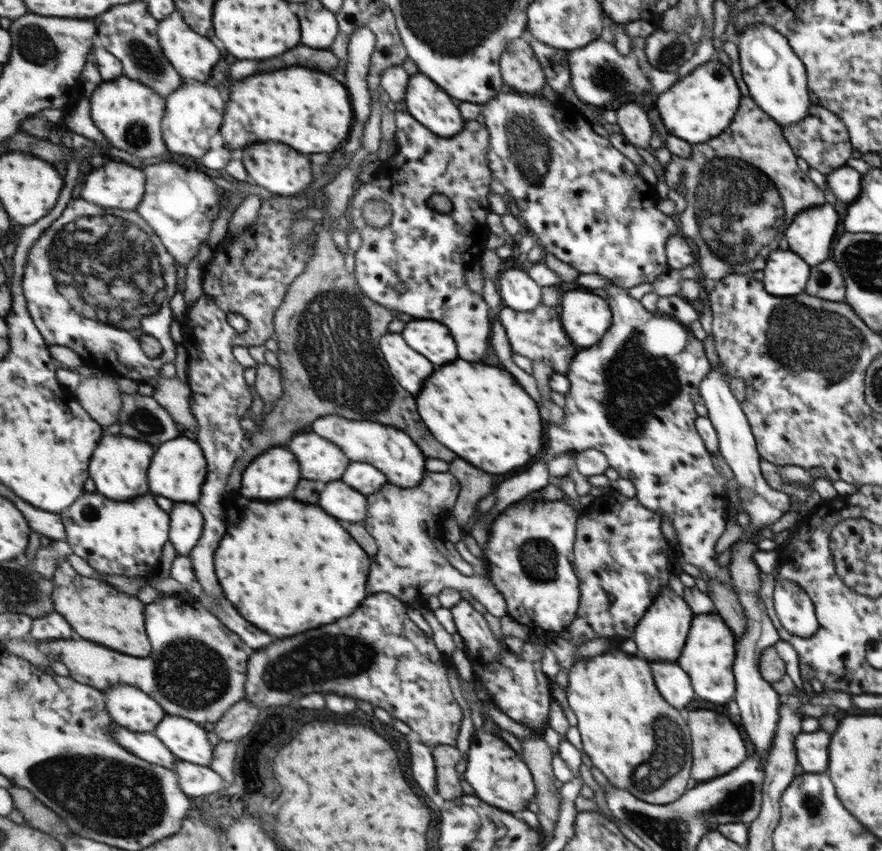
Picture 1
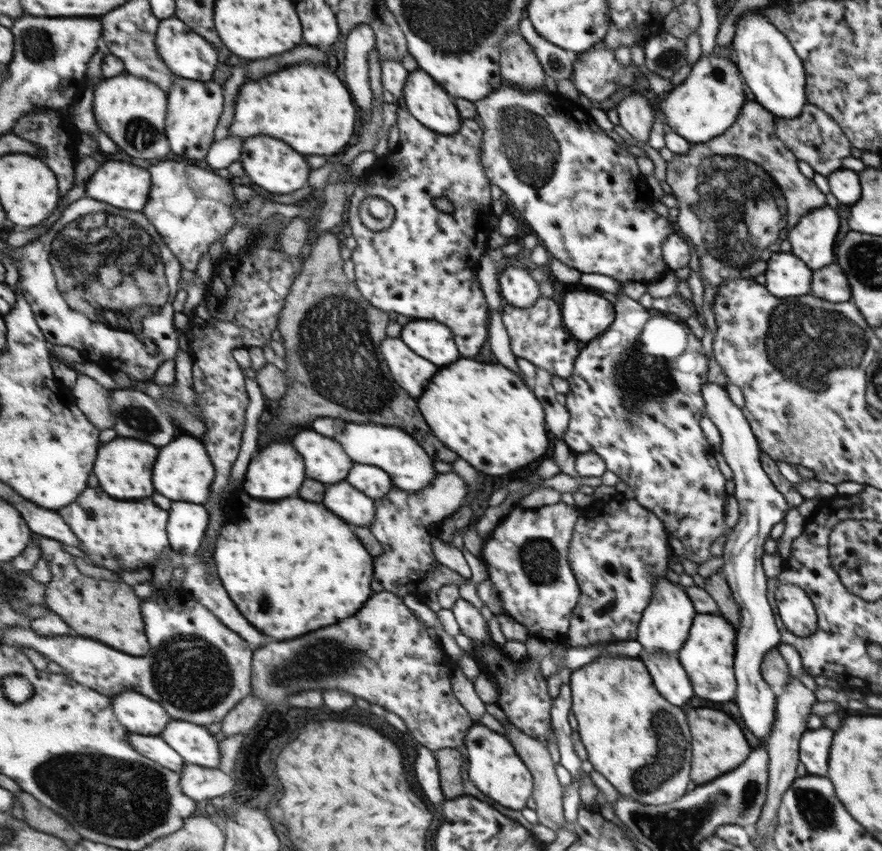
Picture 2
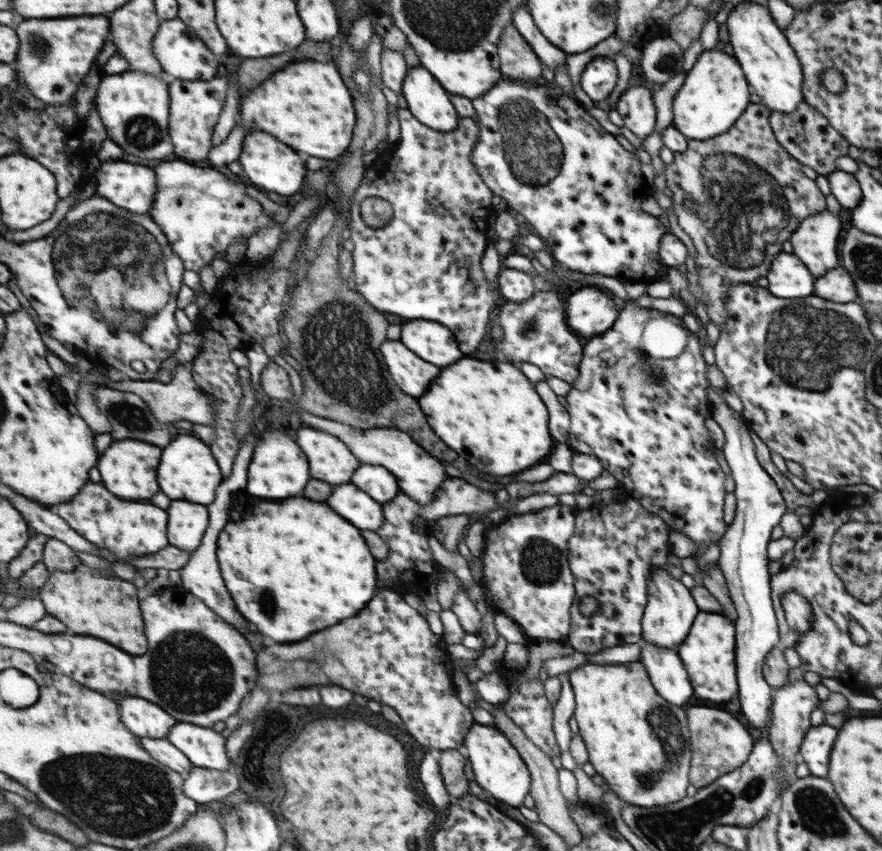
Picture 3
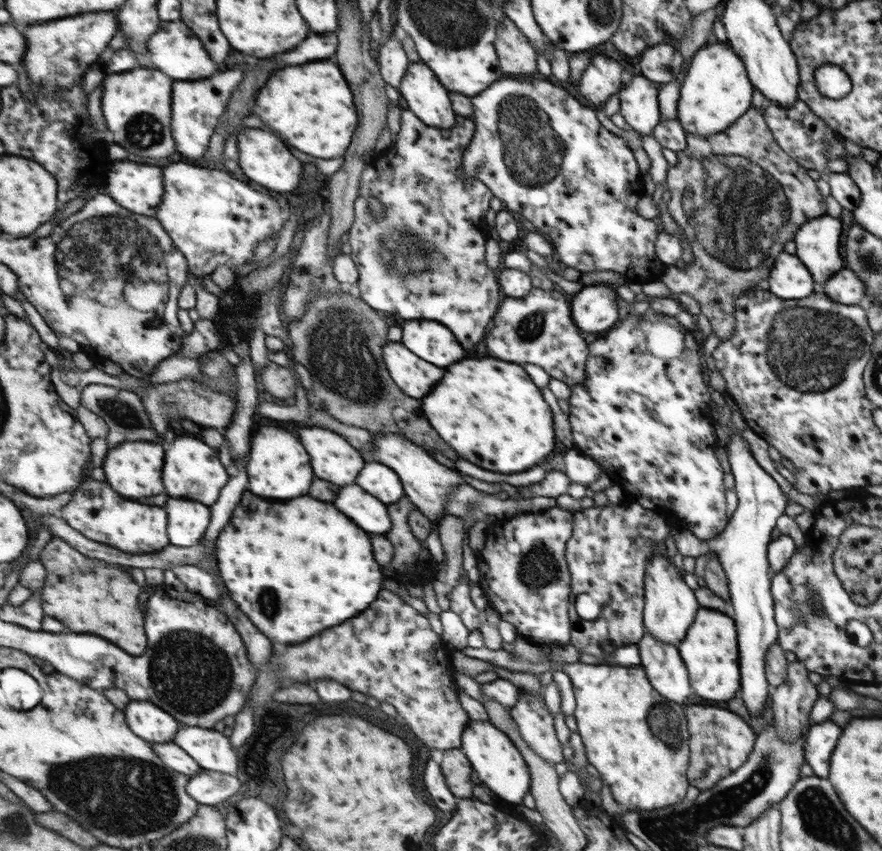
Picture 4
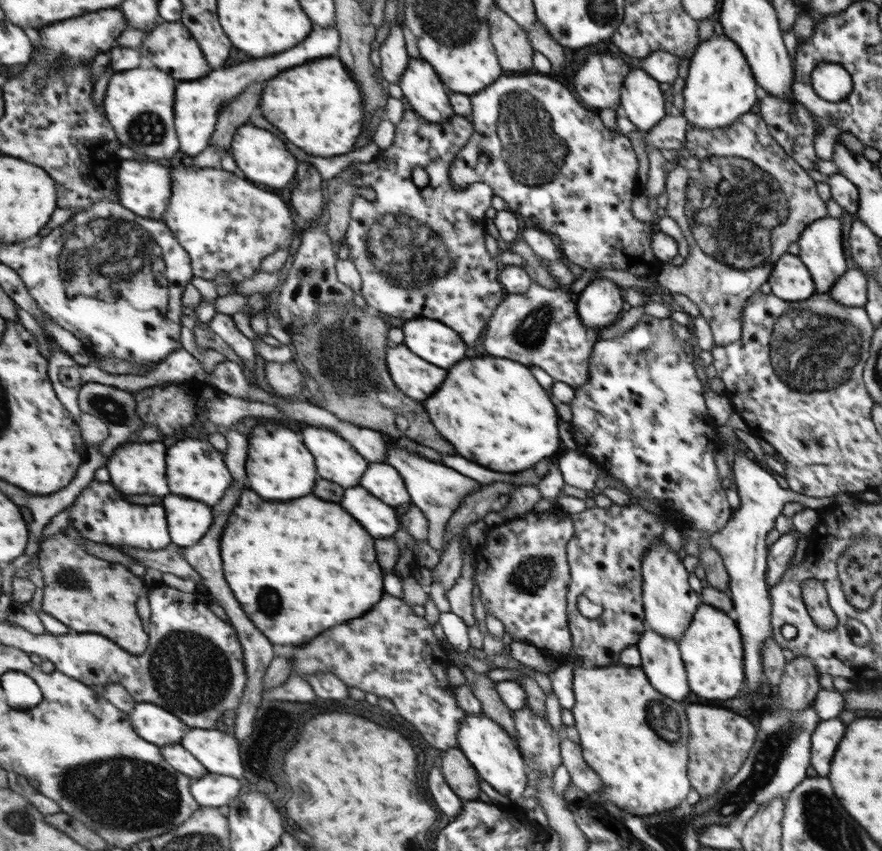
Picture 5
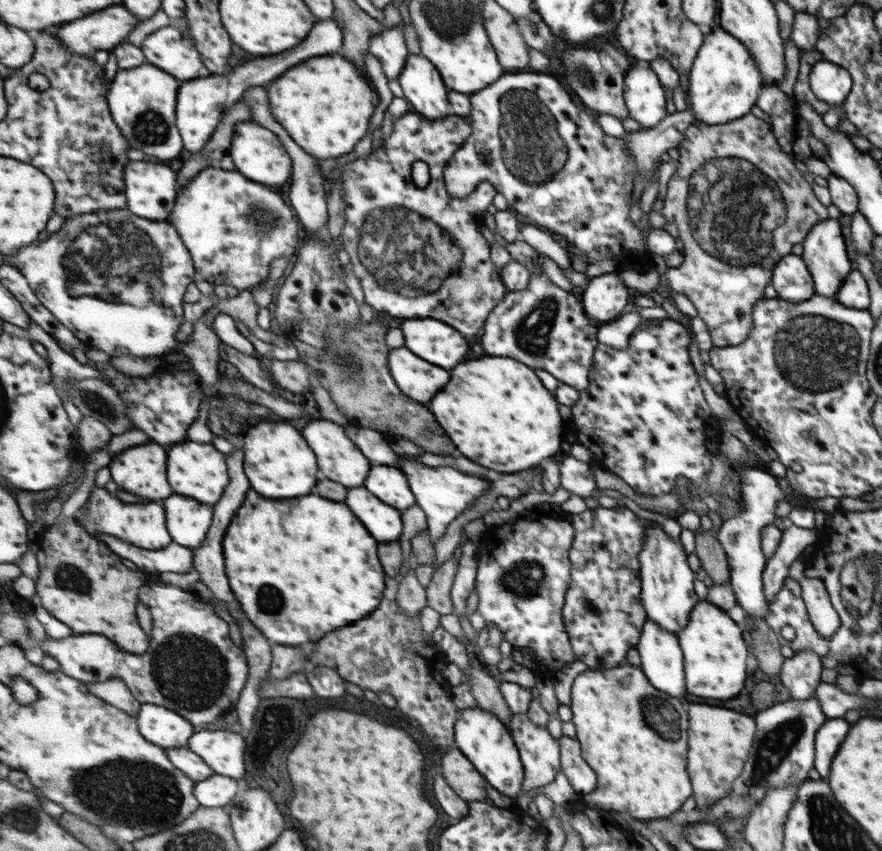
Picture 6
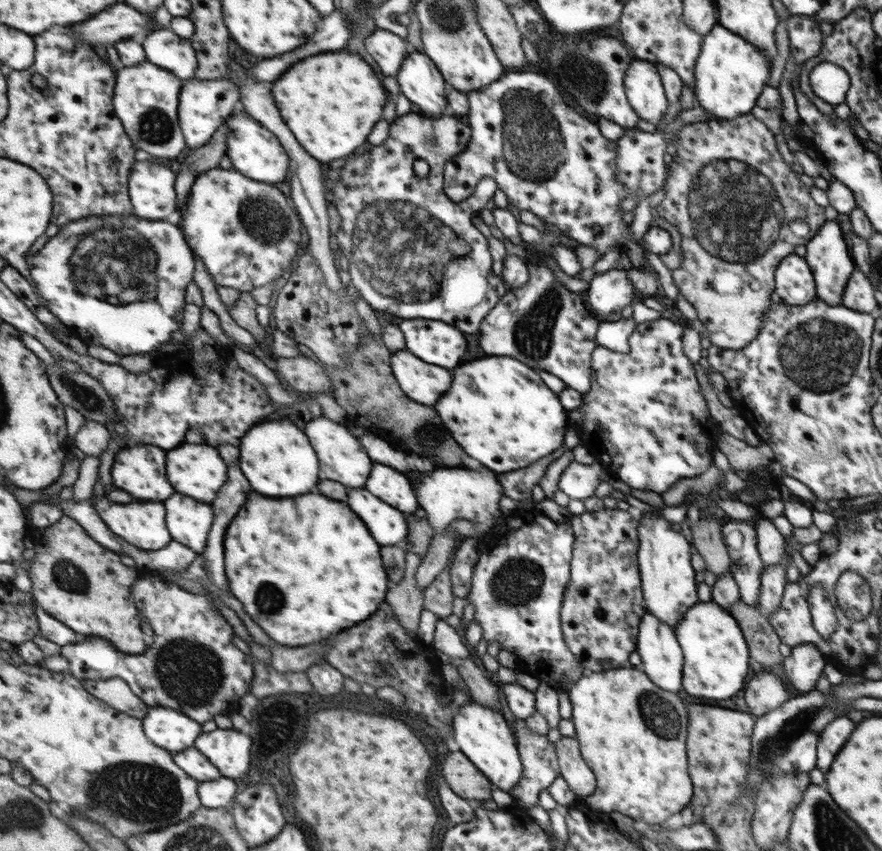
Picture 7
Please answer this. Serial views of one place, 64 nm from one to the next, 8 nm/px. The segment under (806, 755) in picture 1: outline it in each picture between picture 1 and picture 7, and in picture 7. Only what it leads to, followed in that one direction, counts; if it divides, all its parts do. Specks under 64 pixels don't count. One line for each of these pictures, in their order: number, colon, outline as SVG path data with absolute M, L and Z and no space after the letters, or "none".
2: M821 726L817 730L807 730L799 742L799 762L805 766L809 776L823 776L827 778L829 772L829 758L831 758L831 738L833 730Z
3: M811 726L801 742L799 754L801 760L807 764L807 770L815 778L829 778L829 758L831 758L831 746L837 730L831 726Z
4: M825 720L821 724L811 724L803 752L805 752L805 764L809 764L809 768L817 778L823 780L829 778L829 766L831 766L829 762L833 758L831 754L839 734L841 728L831 720Z
5: M837 718L821 720L811 736L811 768L817 772L817 778L827 778L831 768L831 758L841 740L845 724Z
6: M831 718L819 728L819 732L815 736L815 764L813 764L813 768L817 770L821 780L827 780L831 758L835 756L847 730L849 730L849 724L843 718Z
7: M841 716L837 720L833 720L821 734L819 738L819 746L817 746L817 770L825 776L827 768L831 766L835 754L839 752L839 748L843 746L843 742L849 738L851 730L853 730L853 722L847 720L847 716Z

